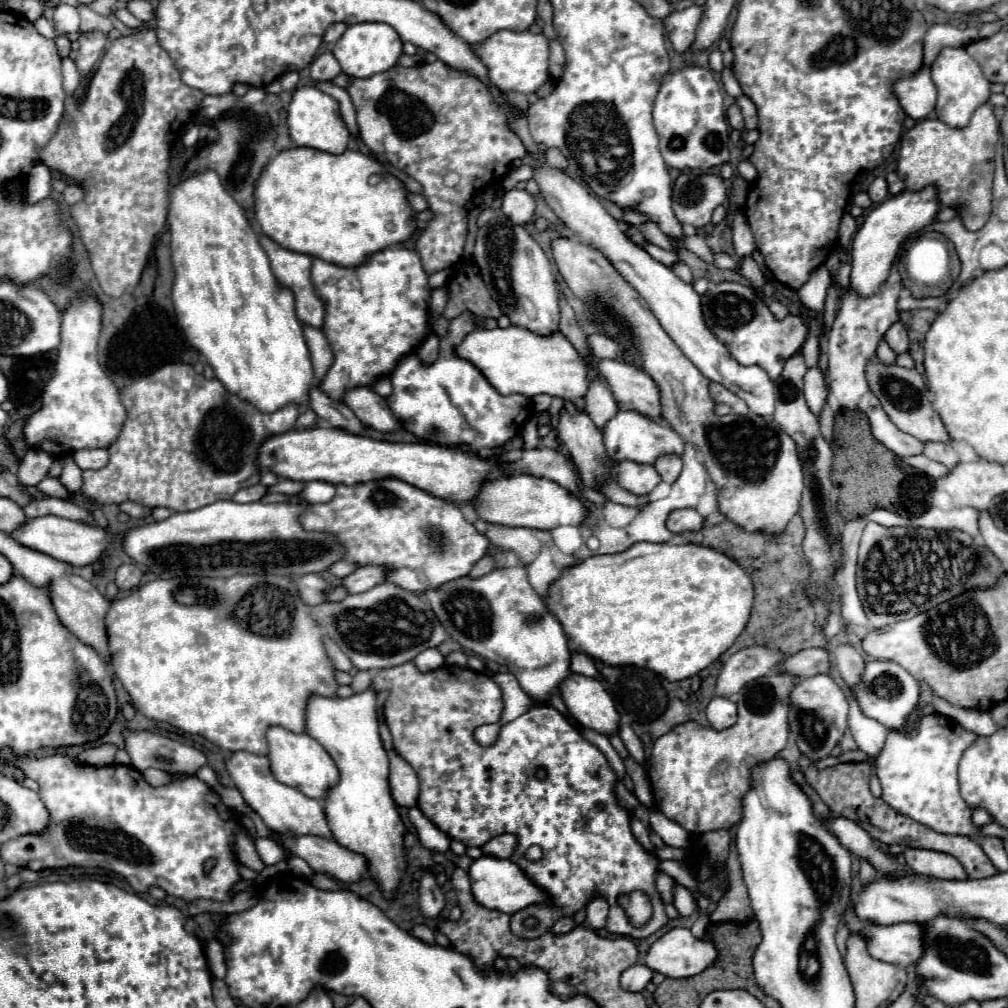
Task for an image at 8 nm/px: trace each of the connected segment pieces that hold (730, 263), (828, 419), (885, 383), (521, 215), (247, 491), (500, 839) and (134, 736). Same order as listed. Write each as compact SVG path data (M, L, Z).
M713 251L713 255L715 255L715 261L713 263L717 267L721 267L721 269L735 269L735 259L731 255L727 255L723 251Z
M829 405L819 415L819 425L821 425L821 433L825 435L825 439L827 441L833 441L833 413L831 413L831 407Z
M871 361L865 369L869 389L875 393L875 397L881 401L883 409L891 417L891 421L905 433L919 437L921 441L951 441L949 433L945 431L945 425L941 417L931 407L931 401L927 399L927 387L917 369L905 369L899 365L881 365L879 361Z
M511 189L503 197L503 215L517 225L525 225L535 215L535 197L521 189Z
M253 485L253 487L243 487L243 489L239 489L237 493L235 493L235 501L237 503L255 503L255 501L259 501L263 495L267 495L267 491L269 491L269 487L265 487L265 485Z
M511 833L497 835L489 843L483 845L483 853L495 855L495 857L507 857L507 859L513 855L515 849L517 849L517 837Z
M149 731L129 733L125 749L133 767L139 771L155 767L167 773L193 775L199 767L207 765L207 757L201 751Z

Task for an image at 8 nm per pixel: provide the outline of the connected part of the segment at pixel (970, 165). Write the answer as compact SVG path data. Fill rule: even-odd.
M981 105L963 129L945 125L939 119L917 121L900 139L897 175L909 191L919 191L927 185L939 187L941 205L957 209L959 219L969 231L981 229L991 213L991 181L995 171L995 145L999 141L999 121L991 105Z

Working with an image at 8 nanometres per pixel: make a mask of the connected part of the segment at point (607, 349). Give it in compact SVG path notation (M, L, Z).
M589 335L587 337L593 355L599 359L615 359L615 361L625 361L623 357L623 345L615 339L615 337L607 337L607 335Z

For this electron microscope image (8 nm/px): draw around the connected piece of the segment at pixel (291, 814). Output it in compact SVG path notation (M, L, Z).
M237 751L227 761L227 771L229 771L231 779L235 781L237 789L241 791L243 799L247 801L247 805L253 807L261 815L261 819L265 821L265 825L269 829L279 831L279 833L299 833L299 837L301 835L317 835L317 837L327 837L327 839L333 837L321 803L317 799L303 795L299 789L293 789L293 787L287 787L287 785L275 781L271 775L267 757Z

